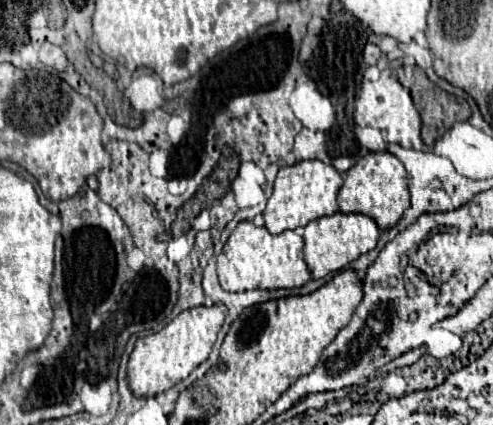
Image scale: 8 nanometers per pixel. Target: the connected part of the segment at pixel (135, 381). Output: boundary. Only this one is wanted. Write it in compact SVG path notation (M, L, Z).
M199 305L187 311L181 311L173 321L169 321L159 333L139 337L133 353L129 355L129 387L137 397L155 397L179 381L183 381L195 367L199 367L211 353L217 333L223 325L227 307L217 305Z

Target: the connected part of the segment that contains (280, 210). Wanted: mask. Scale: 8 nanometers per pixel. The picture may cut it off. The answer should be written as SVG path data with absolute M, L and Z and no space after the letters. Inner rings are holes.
M307 159L307 161L299 161L295 165L281 167L277 173L275 185L273 185L273 193L263 211L267 231L277 235L287 229L305 227L313 219L337 213L339 211L337 193L339 193L341 185L343 185L341 173L333 165L327 165L319 159Z

